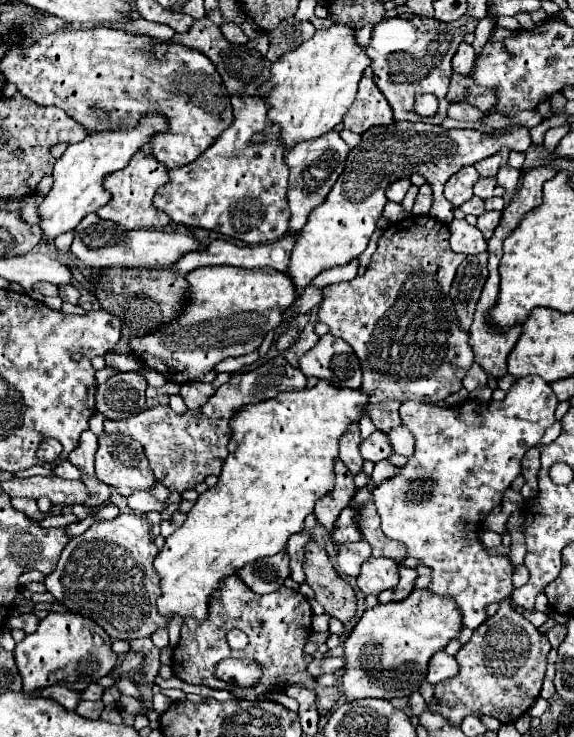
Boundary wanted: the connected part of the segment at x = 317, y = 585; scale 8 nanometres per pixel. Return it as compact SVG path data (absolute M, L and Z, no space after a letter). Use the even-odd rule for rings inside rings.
M315 541L307 545L305 575L325 613L339 619L343 625L351 621L351 617L357 613L355 591L343 577L339 577L329 561L329 555Z

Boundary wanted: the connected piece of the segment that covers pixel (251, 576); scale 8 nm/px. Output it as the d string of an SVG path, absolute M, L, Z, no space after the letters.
M279 551L273 557L263 557L239 569L237 577L247 583L247 587L259 595L271 593L283 585L283 581L291 575L291 567L287 561L287 551Z

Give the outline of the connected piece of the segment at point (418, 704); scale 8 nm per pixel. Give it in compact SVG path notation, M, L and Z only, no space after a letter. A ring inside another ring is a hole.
M417 691L415 695L411 695L411 697L409 697L409 705L411 705L411 713L413 713L415 717L419 717L419 715L421 715L421 713L427 709L425 699L423 699L419 691Z

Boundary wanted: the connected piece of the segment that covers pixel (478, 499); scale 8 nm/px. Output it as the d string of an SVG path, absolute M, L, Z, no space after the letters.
M537 375L521 377L513 383L503 401L467 401L457 407L437 407L431 403L405 401L399 409L403 425L415 435L415 453L401 469L401 475L383 481L373 491L373 501L381 517L381 529L389 539L401 541L409 557L431 567L431 591L453 597L463 611L463 625L477 629L489 615L487 605L499 603L513 591L513 565L505 555L489 555L479 543L481 515L491 513L501 503L501 495L521 473L523 455L539 443L545 429L555 423L557 399L549 383Z

